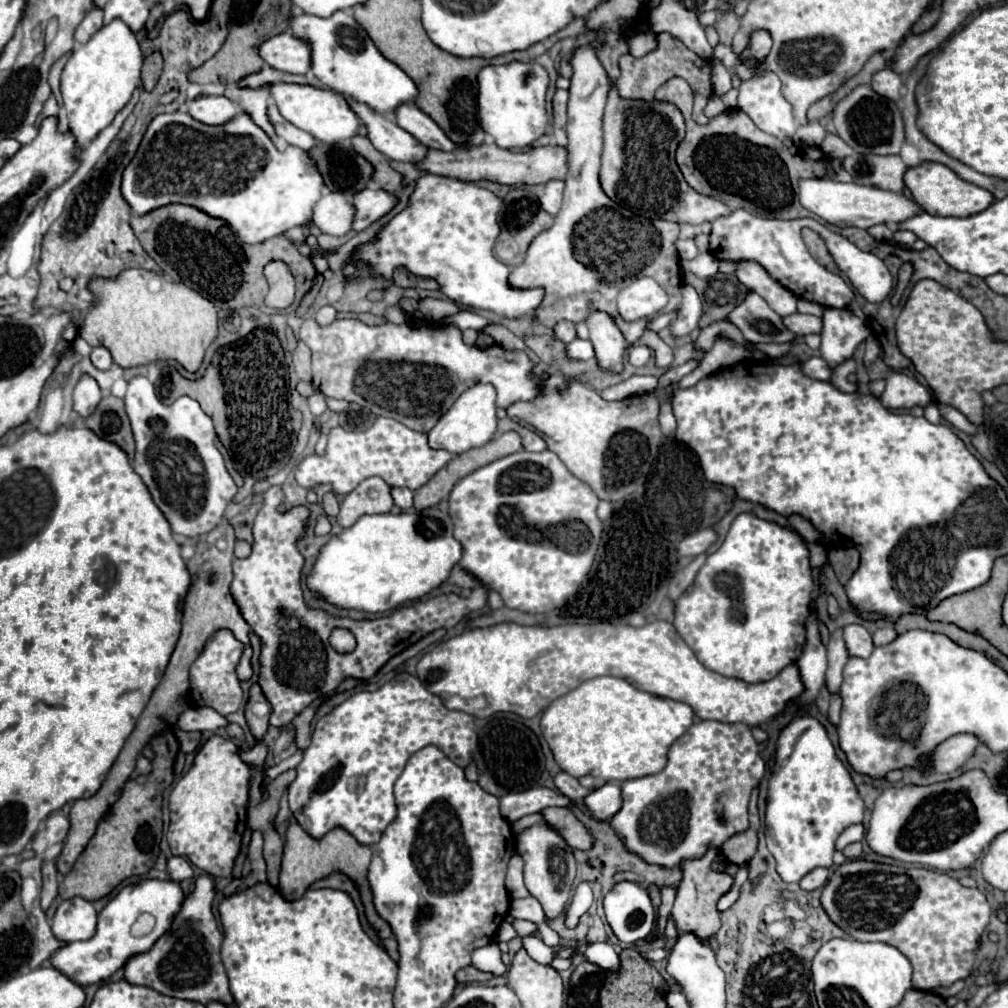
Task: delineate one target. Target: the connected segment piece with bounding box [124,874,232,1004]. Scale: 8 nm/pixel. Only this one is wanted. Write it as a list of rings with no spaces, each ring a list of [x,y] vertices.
[[[206,874],[198,876],[194,890],[184,898],[182,908],[176,914],[170,930],[164,936],[160,936],[148,952],[136,954],[126,962],[124,978],[132,984],[154,988],[166,996],[194,1000],[200,1004],[208,1004],[210,1000],[230,1004],[232,994],[228,990],[228,976],[220,960],[222,934],[218,932],[212,914],[214,896],[216,890],[212,878]]]

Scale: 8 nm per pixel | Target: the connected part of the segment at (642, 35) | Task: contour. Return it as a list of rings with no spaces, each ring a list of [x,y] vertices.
[[[642,30],[638,32],[634,38],[630,38],[630,54],[634,58],[646,56],[648,52],[652,52],[652,48],[656,48],[656,34],[650,30]]]

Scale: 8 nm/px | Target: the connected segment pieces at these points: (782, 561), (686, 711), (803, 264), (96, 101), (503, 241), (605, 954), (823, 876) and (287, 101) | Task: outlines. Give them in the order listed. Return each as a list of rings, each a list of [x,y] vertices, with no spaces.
[[[742,512],[732,520],[722,546],[706,558],[690,590],[674,602],[674,628],[708,670],[744,682],[766,682],[800,658],[806,640],[804,620],[810,612],[812,592],[810,552],[802,536],[792,528],[760,520],[752,512]]]
[[[598,676],[582,682],[576,690],[556,698],[546,708],[540,726],[556,764],[564,772],[574,778],[592,774],[594,778],[604,778],[604,782],[624,782],[660,772],[666,766],[666,754],[670,746],[692,726],[692,722],[694,712],[684,702],[652,696],[616,676]]]
[[[734,210],[730,216],[718,218],[712,224],[712,254],[718,260],[754,260],[766,268],[770,278],[786,286],[796,298],[812,300],[822,306],[832,308],[848,308],[854,292],[844,282],[842,276],[828,272],[820,266],[810,254],[806,244],[802,242],[800,230],[808,226],[808,218],[802,220],[766,220],[754,216],[746,210]]]
[[[112,20],[108,26],[102,26],[86,44],[72,52],[62,72],[60,92],[76,148],[90,144],[126,106],[136,86],[140,86],[142,60],[138,40],[122,20]]]
[[[516,188],[512,192],[506,194],[504,198],[504,212],[502,212],[502,224],[500,224],[500,236],[494,244],[494,256],[500,258],[500,262],[504,262],[506,266],[518,266],[524,256],[526,250],[530,246],[530,242],[544,230],[548,230],[554,224],[554,218],[544,212],[538,204],[538,198],[522,188]]]
[[[596,942],[596,944],[590,944],[586,950],[584,950],[584,958],[604,970],[618,970],[620,968],[620,960],[618,960],[618,952],[608,946],[606,942]]]
[[[814,868],[812,872],[808,872],[802,880],[800,880],[800,888],[806,892],[812,892],[816,888],[822,888],[828,882],[830,870],[828,868]]]
[[[284,82],[284,84],[272,84],[272,96],[276,100],[280,114],[290,124],[294,124],[300,130],[310,132],[320,142],[334,144],[334,142],[352,138],[358,132],[360,118],[356,116],[356,112],[352,112],[346,96],[332,90],[332,88],[316,88],[316,86],[310,86],[310,84],[288,84],[288,82]]]

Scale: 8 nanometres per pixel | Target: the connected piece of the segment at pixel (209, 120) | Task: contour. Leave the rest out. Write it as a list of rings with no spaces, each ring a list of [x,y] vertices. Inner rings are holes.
[[[206,94],[202,98],[188,102],[188,114],[204,124],[216,126],[216,124],[226,124],[230,118],[234,118],[236,108],[226,96]]]

